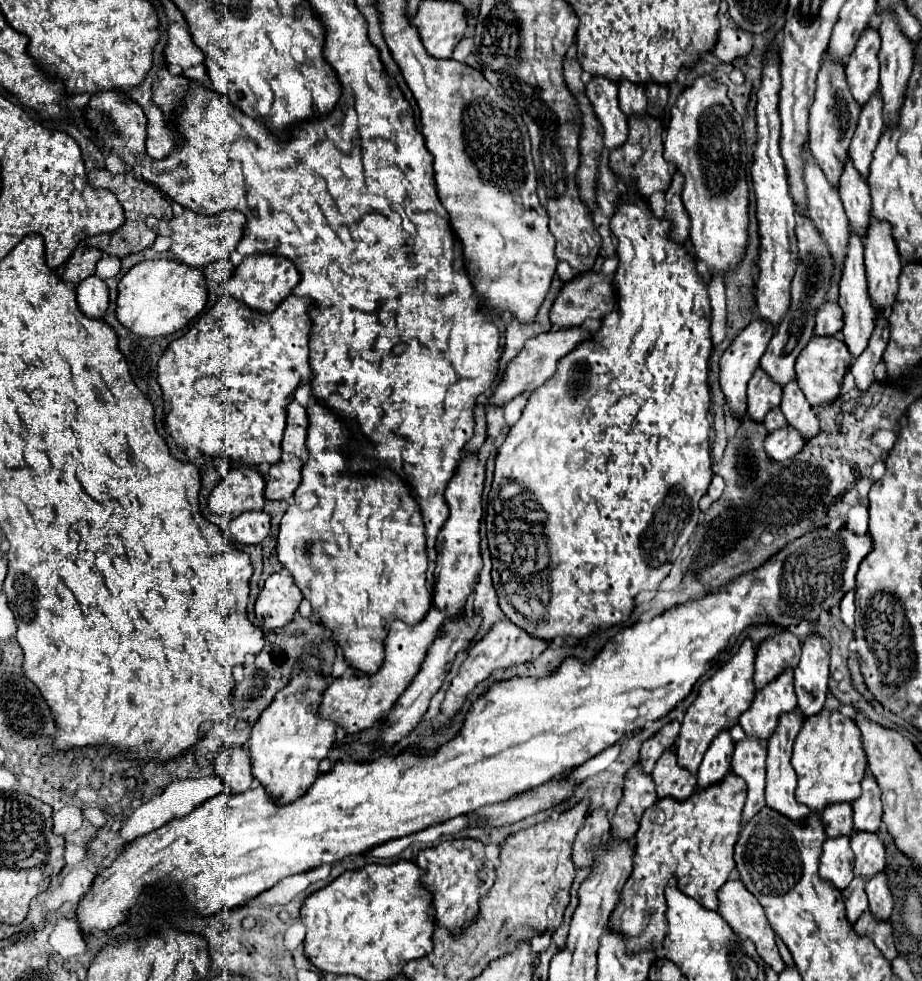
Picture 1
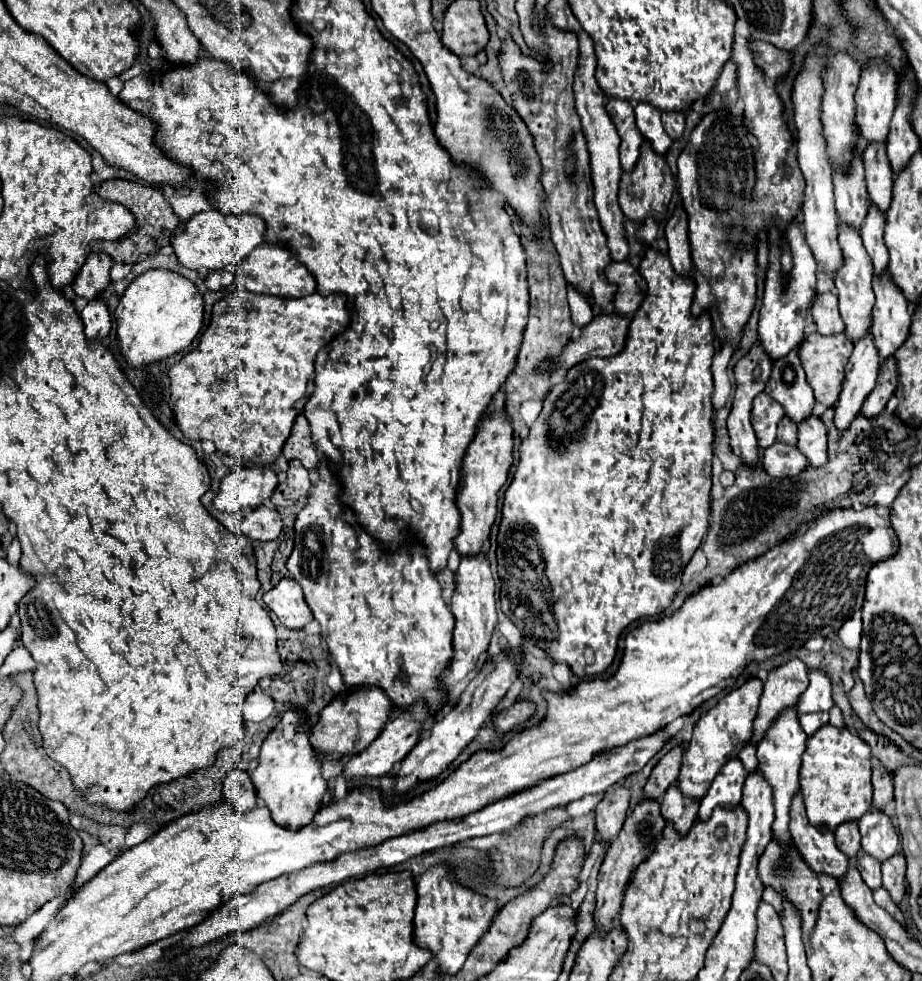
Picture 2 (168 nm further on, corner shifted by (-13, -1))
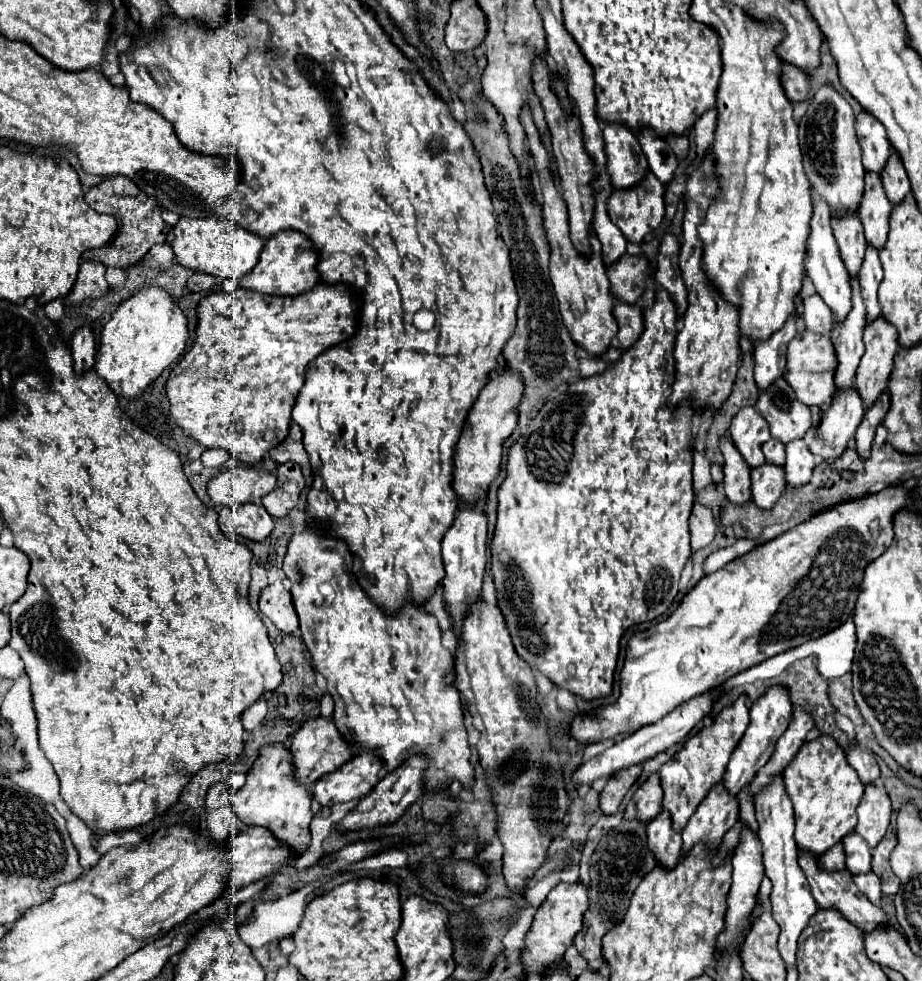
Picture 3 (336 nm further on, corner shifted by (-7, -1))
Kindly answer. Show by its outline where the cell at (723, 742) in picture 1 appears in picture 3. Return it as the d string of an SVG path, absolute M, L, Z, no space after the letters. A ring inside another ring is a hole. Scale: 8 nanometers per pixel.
M717 784L705 802L699 804L693 818L687 822L683 830L683 856L695 846L705 842L709 850L717 848L721 844L723 834L737 822L739 818L739 804L735 798L731 798L723 784Z

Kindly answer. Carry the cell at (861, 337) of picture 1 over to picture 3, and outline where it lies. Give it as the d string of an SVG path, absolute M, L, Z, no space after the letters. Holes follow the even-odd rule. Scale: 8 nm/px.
M855 388L841 392L821 414L821 422L815 428L815 438L811 438L809 450L823 458L825 464L833 464L845 452L857 426L861 424L865 406L857 396ZM817 434L821 434L821 438L817 438Z

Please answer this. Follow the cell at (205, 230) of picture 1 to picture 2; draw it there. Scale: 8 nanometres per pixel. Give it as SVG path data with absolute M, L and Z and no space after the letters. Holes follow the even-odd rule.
M207 210L195 214L185 228L171 236L171 246L179 262L191 270L207 268L221 270L231 264L241 264L261 242L263 242L265 222L255 214L221 214L217 210Z

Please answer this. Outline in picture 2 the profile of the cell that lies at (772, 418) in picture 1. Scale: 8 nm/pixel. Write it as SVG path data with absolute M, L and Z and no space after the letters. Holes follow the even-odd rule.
M783 416L783 420L779 422L779 428L777 428L777 440L779 442L787 442L787 444L795 444L797 442L797 426Z

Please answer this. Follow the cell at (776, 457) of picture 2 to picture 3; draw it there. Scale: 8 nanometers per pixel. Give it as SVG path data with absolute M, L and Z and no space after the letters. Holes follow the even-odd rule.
M763 464L751 470L751 500L761 510L771 510L773 504L779 500L781 492L785 490L785 476L783 468Z

